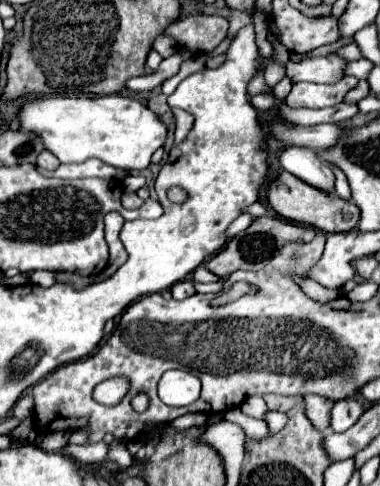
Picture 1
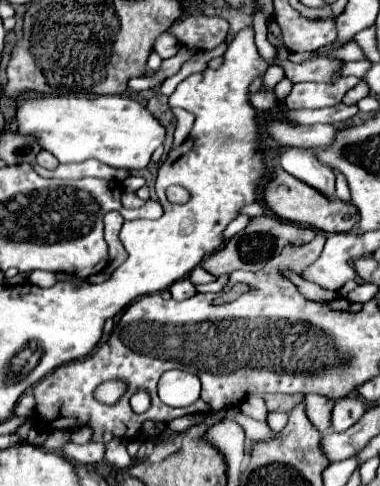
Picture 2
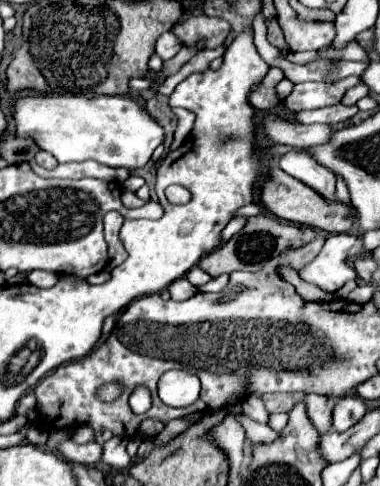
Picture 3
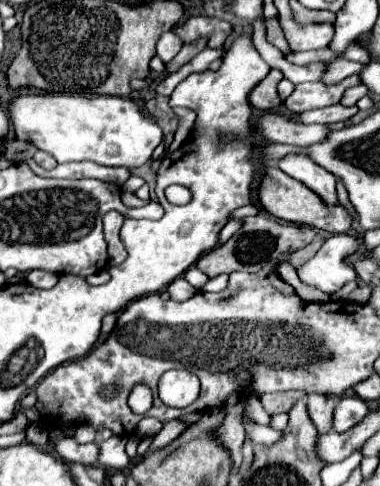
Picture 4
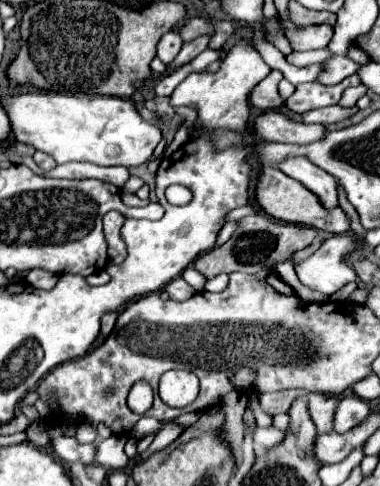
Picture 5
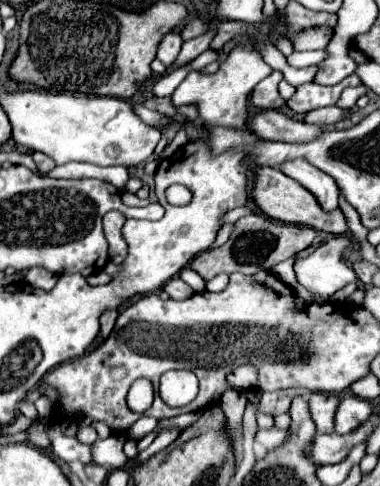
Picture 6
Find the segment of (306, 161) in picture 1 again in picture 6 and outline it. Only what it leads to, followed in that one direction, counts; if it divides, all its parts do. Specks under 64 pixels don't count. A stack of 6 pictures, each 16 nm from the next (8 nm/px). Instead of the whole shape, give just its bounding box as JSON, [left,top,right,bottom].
[280,160,338,212]

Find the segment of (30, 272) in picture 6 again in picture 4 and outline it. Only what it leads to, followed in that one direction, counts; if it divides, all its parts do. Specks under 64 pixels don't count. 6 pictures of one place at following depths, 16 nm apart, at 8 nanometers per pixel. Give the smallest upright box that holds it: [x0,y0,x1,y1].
[26,270,58,290]

